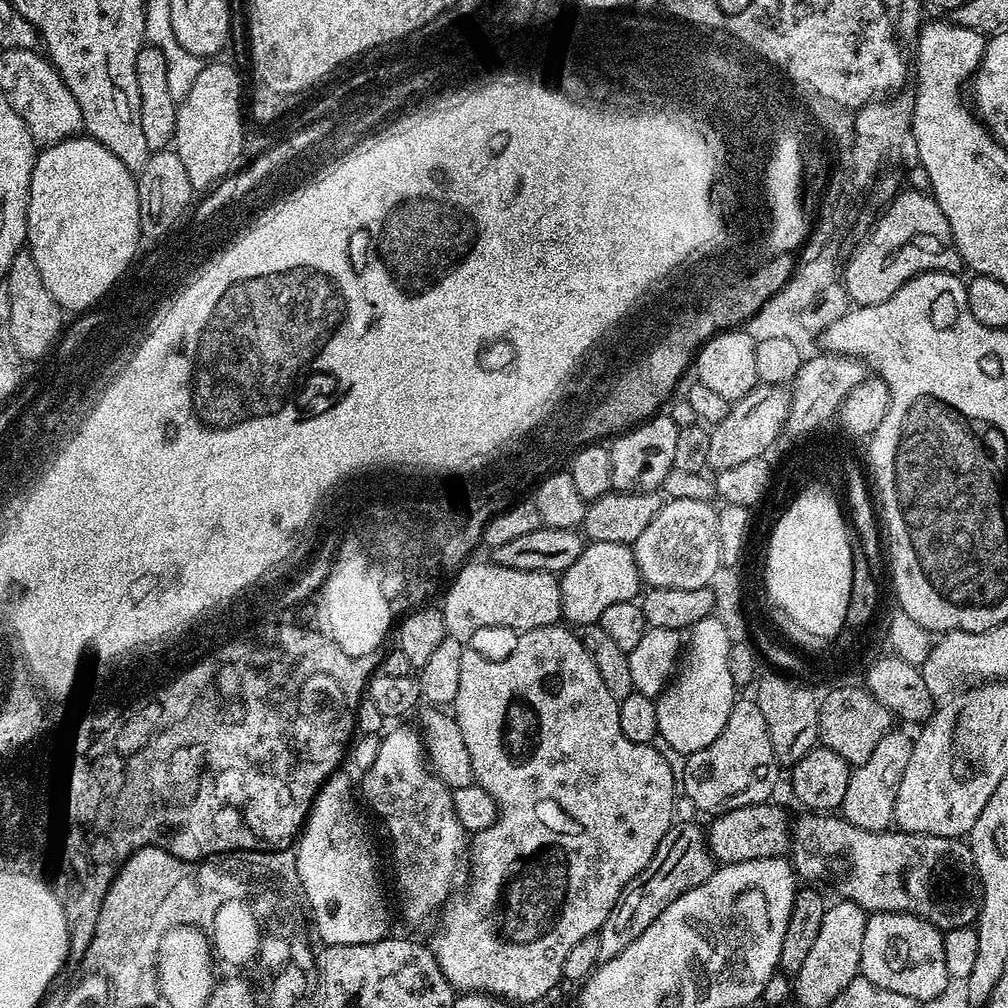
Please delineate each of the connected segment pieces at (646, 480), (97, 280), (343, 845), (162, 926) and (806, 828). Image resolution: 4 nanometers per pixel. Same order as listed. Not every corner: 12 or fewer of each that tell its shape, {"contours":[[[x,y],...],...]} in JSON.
{"contours":[[[657,414],[611,441],[614,492],[655,492],[681,428]],[[87,134],[37,155],[26,244],[61,309],[140,243],[137,177]],[[354,780],[320,786],[295,845],[314,932],[373,944],[388,932]],[[142,847],[103,900],[85,952],[118,982],[166,931],[224,900],[207,861]],[[840,814],[790,828],[816,882],[844,852],[839,895],[941,930],[976,923],[975,871],[950,836],[867,832]]]}

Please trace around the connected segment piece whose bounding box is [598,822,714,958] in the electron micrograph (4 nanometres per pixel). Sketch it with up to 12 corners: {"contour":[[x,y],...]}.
{"contour":[[673,823],[599,930],[622,954],[714,871],[703,827]]}

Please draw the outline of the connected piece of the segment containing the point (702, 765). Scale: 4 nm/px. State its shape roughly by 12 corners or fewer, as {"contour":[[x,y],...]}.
{"contour":[[755,699],[687,753],[682,792],[719,814],[773,799],[778,765]]}

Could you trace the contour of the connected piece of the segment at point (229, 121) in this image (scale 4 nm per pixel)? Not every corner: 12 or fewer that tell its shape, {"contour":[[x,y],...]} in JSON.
{"contour":[[205,63],[176,110],[174,150],[196,194],[245,155],[246,88]]}

